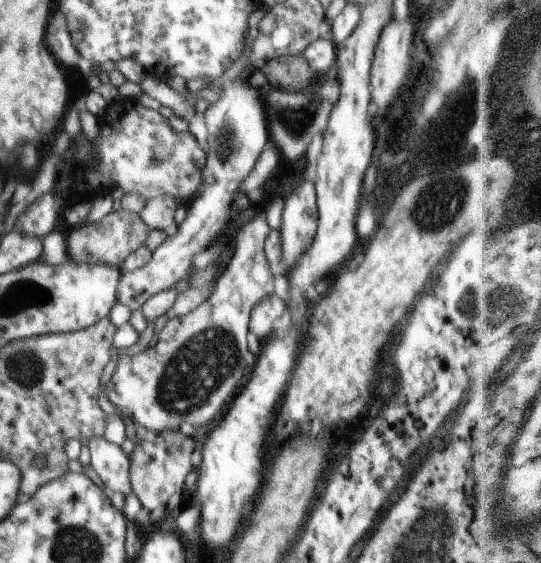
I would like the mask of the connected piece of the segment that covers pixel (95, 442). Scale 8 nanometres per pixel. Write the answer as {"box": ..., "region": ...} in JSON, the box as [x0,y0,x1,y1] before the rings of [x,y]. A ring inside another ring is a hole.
{"box":[89,436,133,494],"region":[[[94,436],[89,441],[91,466],[110,494],[133,494],[129,480],[130,458],[120,446],[109,444],[105,437]]]}

